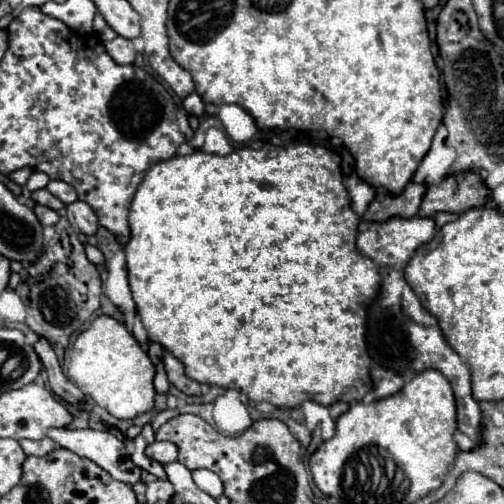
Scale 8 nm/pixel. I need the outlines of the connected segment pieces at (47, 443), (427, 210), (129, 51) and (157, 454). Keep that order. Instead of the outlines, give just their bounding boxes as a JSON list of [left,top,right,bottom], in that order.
[[20,438,56,456],[418,172,490,218],[102,36,136,64],[144,440,178,464]]

